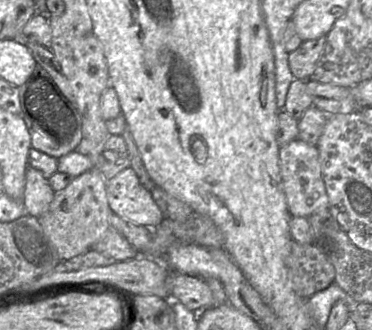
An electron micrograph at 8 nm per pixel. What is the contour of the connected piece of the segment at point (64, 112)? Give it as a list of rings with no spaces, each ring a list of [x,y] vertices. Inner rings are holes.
[[[40,65],[19,88],[22,117],[31,139],[31,147],[59,159],[73,152],[82,140],[82,120],[72,102]]]

